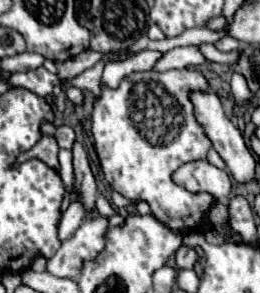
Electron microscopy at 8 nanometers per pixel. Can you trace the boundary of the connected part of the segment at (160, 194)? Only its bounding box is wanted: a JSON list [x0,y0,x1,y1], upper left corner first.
[91,68,213,234]

